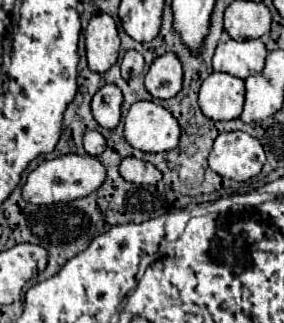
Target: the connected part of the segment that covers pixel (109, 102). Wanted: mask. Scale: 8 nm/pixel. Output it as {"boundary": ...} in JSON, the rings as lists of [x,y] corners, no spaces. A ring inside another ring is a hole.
{"boundary":[[[106,84],[92,98],[92,114],[102,128],[114,130],[118,126],[120,106],[122,106],[122,92],[114,84]]]}

